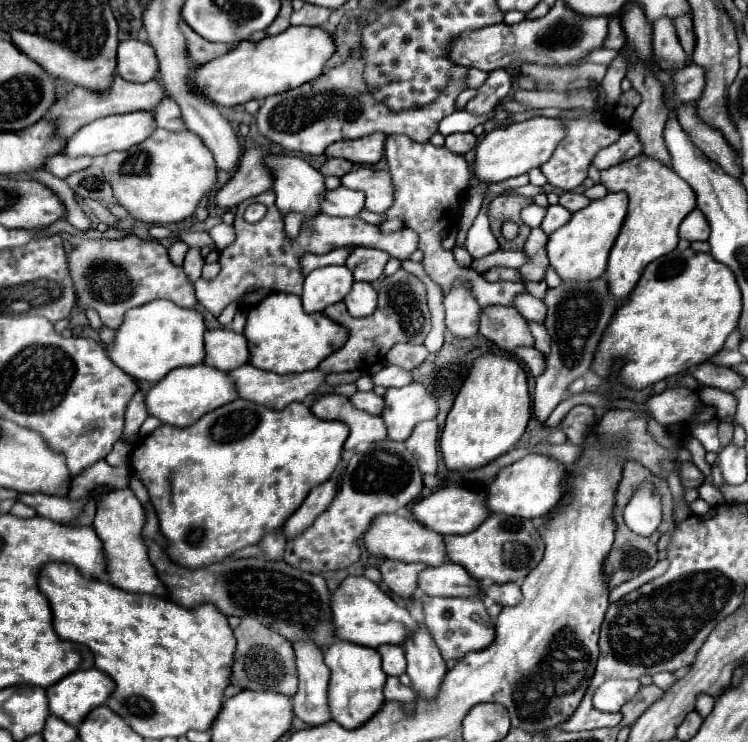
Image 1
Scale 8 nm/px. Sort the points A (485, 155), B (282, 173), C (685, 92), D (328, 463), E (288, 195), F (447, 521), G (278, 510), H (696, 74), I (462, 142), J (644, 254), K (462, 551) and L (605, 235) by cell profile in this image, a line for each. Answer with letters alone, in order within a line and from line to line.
A
B E
C H
D G
F
I
J
K
L

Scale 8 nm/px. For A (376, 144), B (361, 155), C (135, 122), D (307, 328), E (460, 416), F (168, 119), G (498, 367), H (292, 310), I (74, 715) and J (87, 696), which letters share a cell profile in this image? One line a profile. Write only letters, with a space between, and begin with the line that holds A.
A B
C
D H
E G
F
I J

